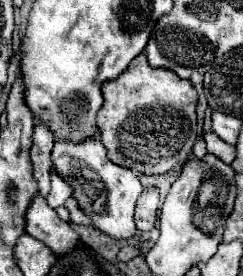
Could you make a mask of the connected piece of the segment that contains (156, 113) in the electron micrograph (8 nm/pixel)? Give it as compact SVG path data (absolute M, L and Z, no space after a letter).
M142 52L114 80L102 84L104 104L98 112L98 130L108 158L138 176L164 174L184 164L198 138L196 102L198 94L190 80L182 80L168 68L152 68Z

